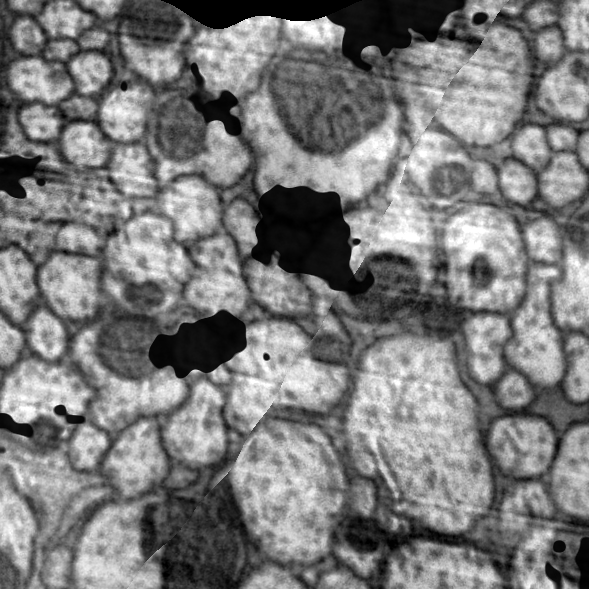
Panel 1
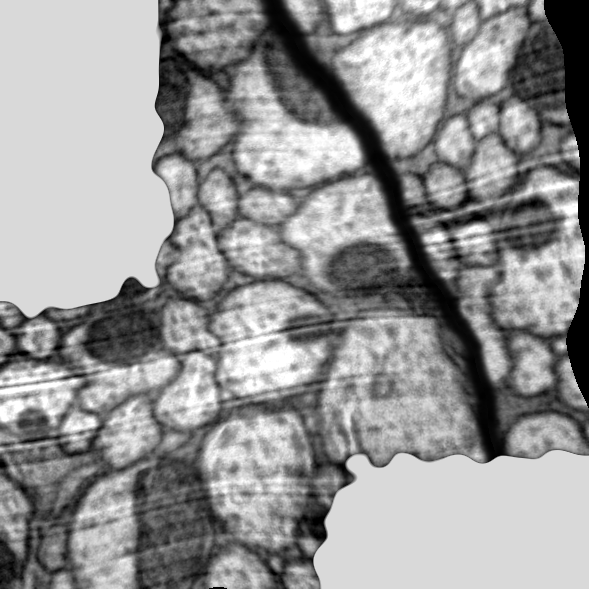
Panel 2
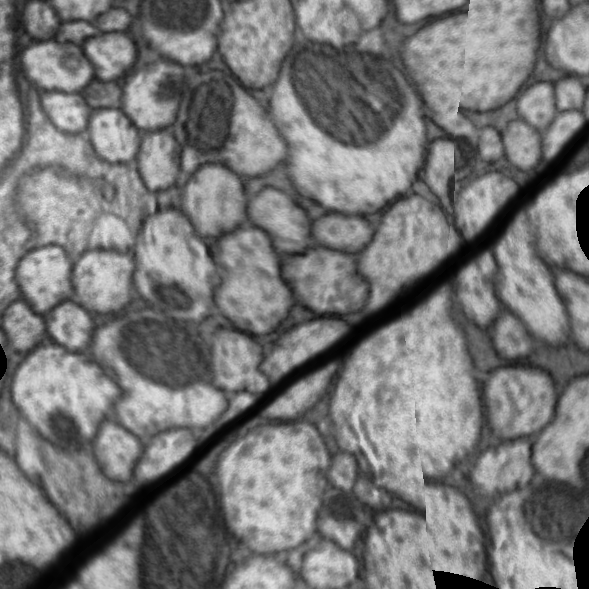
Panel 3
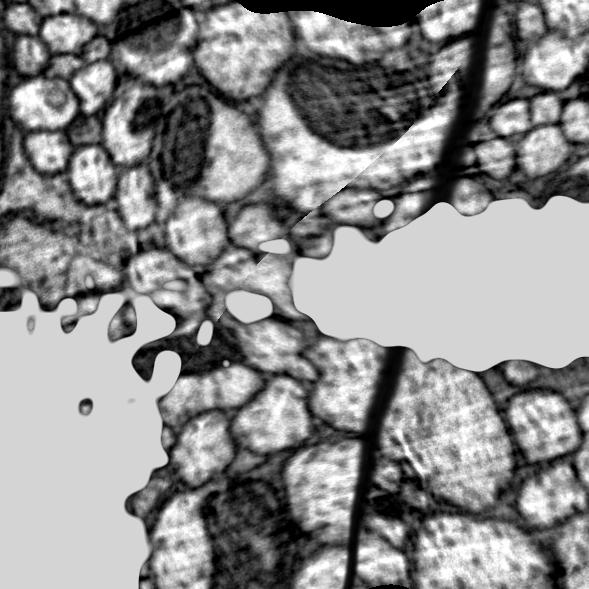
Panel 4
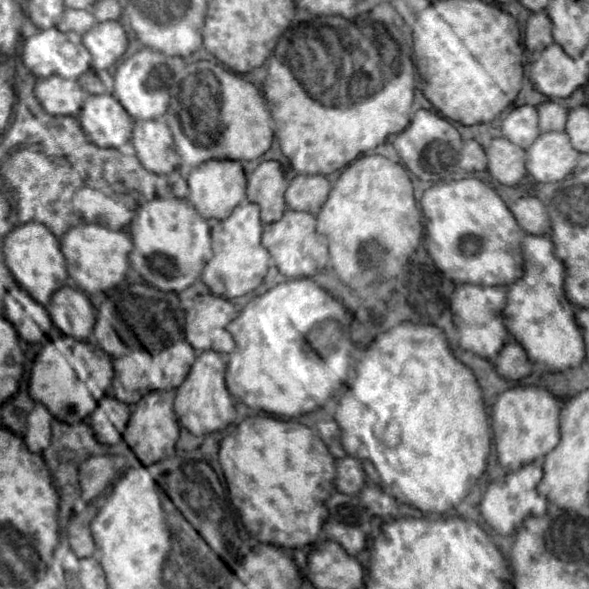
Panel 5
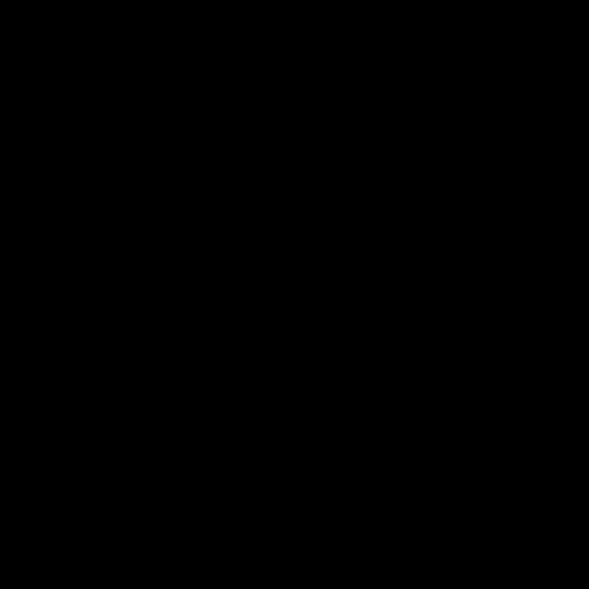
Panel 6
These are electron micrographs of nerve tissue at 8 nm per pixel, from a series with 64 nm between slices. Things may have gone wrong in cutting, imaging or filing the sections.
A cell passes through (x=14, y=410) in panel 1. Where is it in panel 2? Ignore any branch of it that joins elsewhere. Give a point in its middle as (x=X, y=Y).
(x=28, y=396)

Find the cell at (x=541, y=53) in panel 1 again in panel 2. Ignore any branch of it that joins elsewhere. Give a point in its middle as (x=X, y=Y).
(x=465, y=19)

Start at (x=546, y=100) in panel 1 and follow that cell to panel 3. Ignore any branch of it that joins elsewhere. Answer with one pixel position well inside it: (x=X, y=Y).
(x=576, y=44)

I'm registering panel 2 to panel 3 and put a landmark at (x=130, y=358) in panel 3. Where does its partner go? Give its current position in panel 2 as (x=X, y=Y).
(x=94, y=351)

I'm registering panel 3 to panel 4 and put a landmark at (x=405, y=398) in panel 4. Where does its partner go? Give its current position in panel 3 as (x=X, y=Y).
(x=367, y=379)

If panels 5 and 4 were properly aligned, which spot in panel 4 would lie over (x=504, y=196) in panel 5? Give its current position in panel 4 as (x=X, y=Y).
(x=495, y=191)

